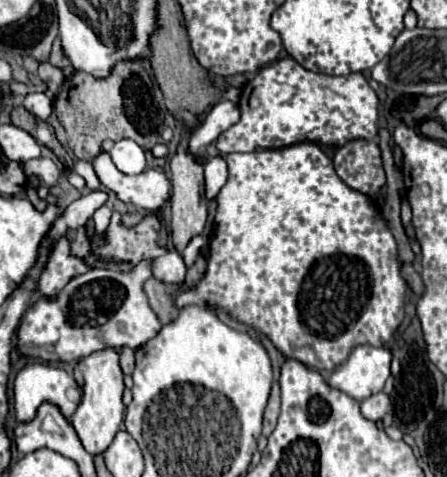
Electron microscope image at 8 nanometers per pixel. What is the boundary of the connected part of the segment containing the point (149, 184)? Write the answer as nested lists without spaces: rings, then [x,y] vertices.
[[[106,151],[92,161],[92,167],[106,189],[114,191],[120,201],[134,203],[138,209],[156,213],[164,209],[172,197],[172,183],[162,171],[146,169],[134,177],[124,175],[114,167]]]

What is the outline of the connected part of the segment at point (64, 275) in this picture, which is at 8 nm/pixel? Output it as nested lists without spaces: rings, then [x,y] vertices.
[[[62,235],[58,241],[50,243],[48,261],[44,265],[44,279],[38,279],[38,295],[46,299],[54,299],[70,279],[84,275],[90,271],[84,259],[78,259],[70,253],[70,239]]]

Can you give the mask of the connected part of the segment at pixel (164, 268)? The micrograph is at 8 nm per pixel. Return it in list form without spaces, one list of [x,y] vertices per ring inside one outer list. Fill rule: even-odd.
[[[170,251],[168,255],[154,259],[152,273],[156,279],[160,279],[164,283],[180,285],[186,277],[186,265],[184,265],[182,255],[178,251]]]

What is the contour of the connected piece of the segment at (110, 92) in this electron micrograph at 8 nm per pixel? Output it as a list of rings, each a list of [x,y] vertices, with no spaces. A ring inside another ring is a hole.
[[[140,59],[118,61],[106,79],[94,79],[94,75],[88,75],[86,71],[74,71],[58,91],[54,111],[66,127],[68,147],[78,159],[88,163],[98,151],[102,151],[106,139],[120,141],[128,137],[138,141],[142,149],[150,151],[160,141],[160,123],[164,119],[154,97],[152,77]]]

